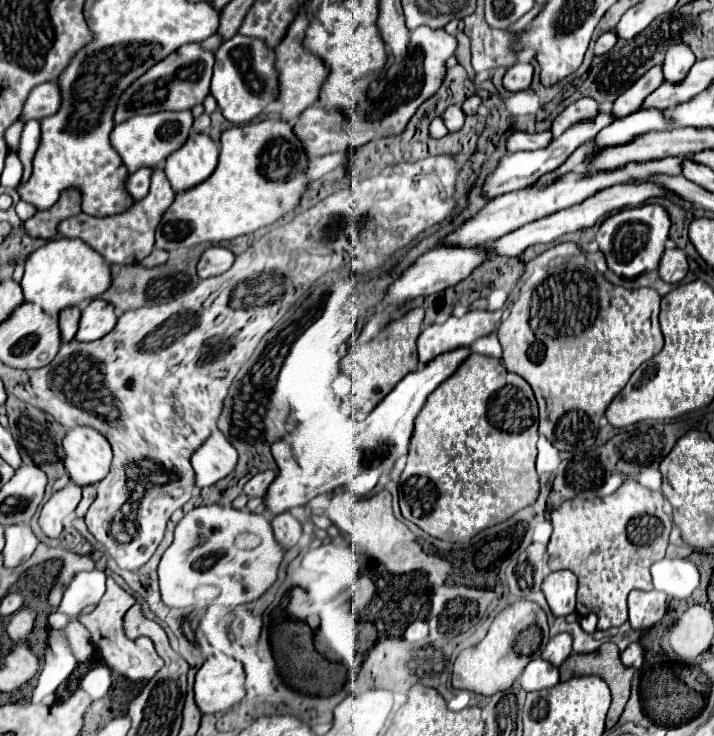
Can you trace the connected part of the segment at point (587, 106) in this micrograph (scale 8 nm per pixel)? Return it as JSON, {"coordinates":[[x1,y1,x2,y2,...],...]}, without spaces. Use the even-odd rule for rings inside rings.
{"coordinates":[[580,98,578,102,570,104,554,122,552,122,552,134,554,138,560,136,562,132,568,130,570,124,576,124,576,120,592,120,592,116,596,116,596,112,600,112,600,104,596,104,596,100,592,98]]}

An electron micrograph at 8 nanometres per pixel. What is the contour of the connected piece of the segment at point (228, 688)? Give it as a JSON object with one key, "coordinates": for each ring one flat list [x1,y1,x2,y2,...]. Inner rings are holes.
{"coordinates":[[222,654,210,656,196,674,194,696,202,714,214,714,234,706,244,696,242,664]]}

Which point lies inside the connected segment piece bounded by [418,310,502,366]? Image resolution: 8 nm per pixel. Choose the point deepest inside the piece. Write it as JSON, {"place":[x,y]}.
{"place":[455,333]}

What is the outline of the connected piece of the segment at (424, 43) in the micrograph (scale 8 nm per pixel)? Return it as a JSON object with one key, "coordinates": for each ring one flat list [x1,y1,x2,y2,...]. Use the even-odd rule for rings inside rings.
{"coordinates":[[420,26,410,32,410,46,402,62,386,66,380,76,372,80,366,92,366,100,354,110,352,116,344,116,344,112,336,108,320,108,320,104,314,104,300,114,298,122,294,124,294,132,304,142,306,152,310,156,348,152,350,148,360,148,386,134,396,136,404,132,416,110,440,90,446,76,446,60,454,56,456,48,456,36,448,34,446,30,432,30,428,26]]}

